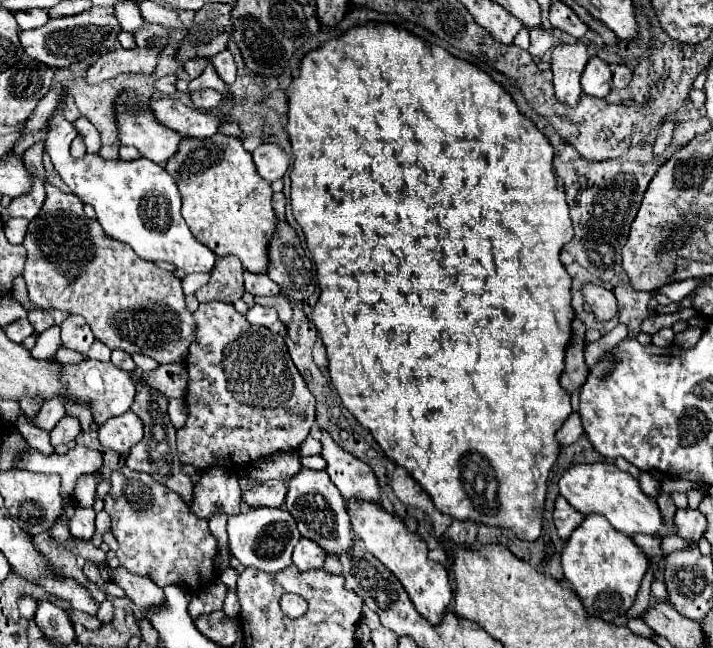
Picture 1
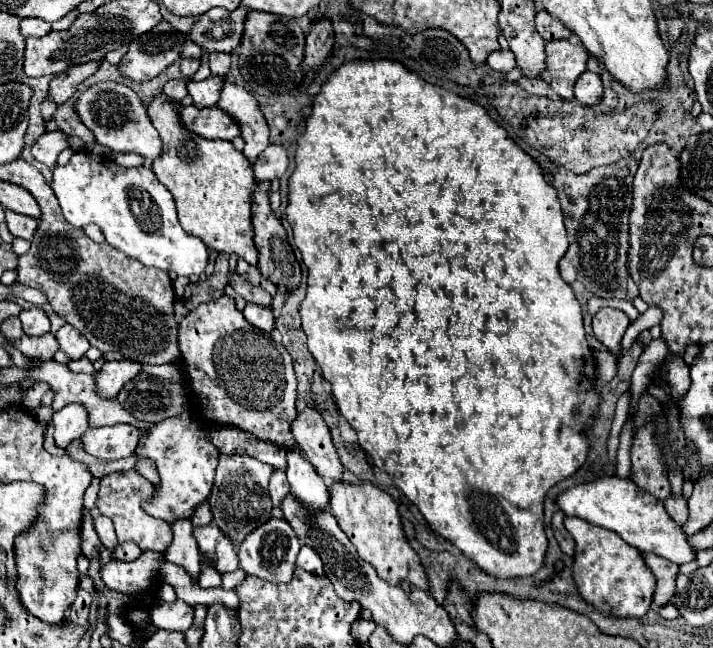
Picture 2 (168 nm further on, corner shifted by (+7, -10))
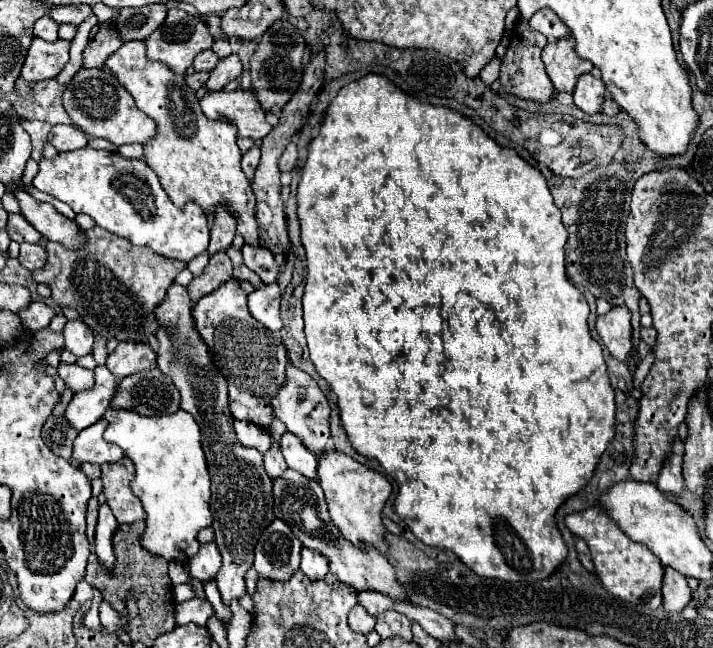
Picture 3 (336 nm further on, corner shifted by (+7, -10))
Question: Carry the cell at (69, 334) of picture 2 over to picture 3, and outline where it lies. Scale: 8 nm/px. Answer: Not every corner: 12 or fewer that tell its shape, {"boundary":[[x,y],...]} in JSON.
{"boundary":[[70,320],[62,334],[66,350],[86,356],[94,334],[82,320]]}

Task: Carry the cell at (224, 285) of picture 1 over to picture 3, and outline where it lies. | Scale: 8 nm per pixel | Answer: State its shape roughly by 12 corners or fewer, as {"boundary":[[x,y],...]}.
{"boundary":[[216,252],[188,294],[200,300],[232,278],[228,254]]}

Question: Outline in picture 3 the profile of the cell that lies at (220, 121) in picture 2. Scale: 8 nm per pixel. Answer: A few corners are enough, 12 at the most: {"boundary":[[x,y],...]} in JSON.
{"boundary":[[218,90],[200,106],[224,118],[238,138],[262,140],[272,130],[250,90]]}

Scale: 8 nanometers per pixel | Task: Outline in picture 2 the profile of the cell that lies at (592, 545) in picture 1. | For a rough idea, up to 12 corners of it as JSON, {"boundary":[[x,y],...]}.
{"boundary":[[580,518],[572,578],[604,616],[640,618],[654,576],[640,550]]}

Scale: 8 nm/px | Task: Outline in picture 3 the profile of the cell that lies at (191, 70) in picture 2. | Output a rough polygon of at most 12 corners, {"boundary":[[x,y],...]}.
{"boundary":[[204,50],[194,60],[196,72],[210,72],[218,64],[212,50]]}

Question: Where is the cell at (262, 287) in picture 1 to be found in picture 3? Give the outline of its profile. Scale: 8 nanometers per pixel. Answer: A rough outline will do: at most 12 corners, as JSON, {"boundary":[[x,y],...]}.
{"boundary":[[244,244],[244,264],[264,284],[278,276],[272,250]]}

